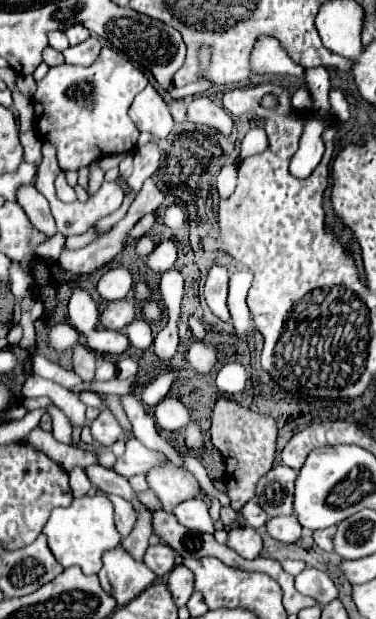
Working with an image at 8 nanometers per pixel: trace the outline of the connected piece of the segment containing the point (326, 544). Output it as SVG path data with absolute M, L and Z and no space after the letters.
M329 527L329 529L323 529L323 531L319 531L319 533L315 533L313 535L313 539L315 539L315 543L323 549L323 551L333 551L333 533L337 533L337 529L335 527Z

